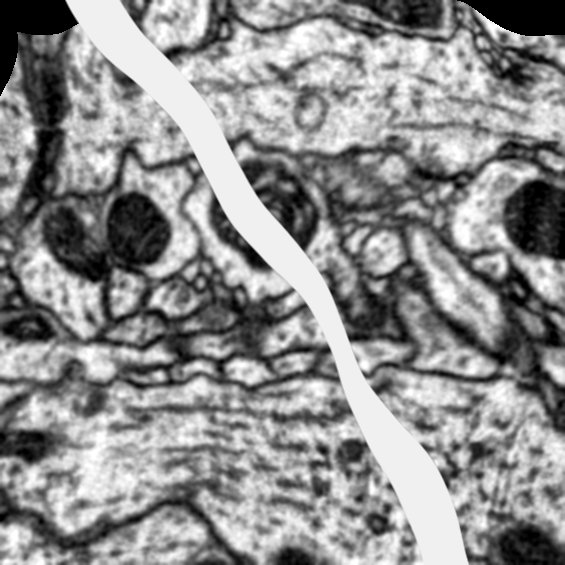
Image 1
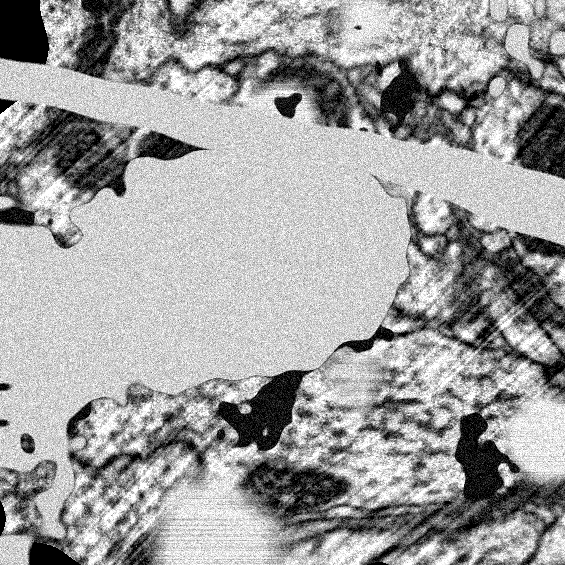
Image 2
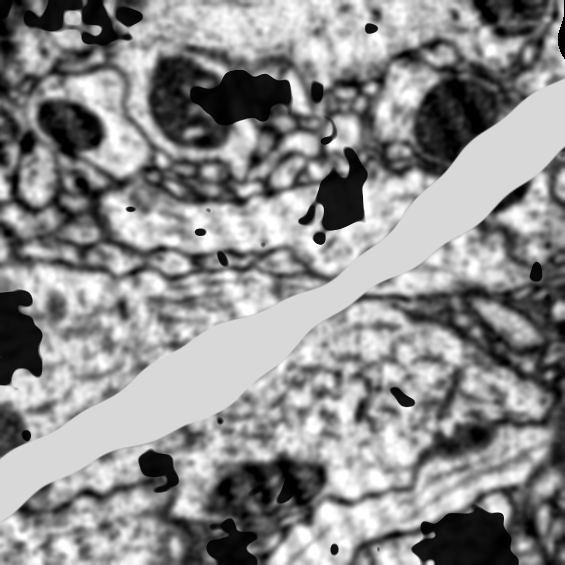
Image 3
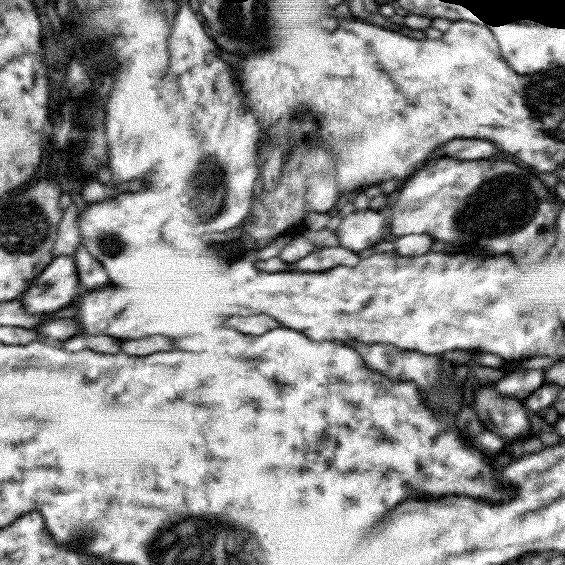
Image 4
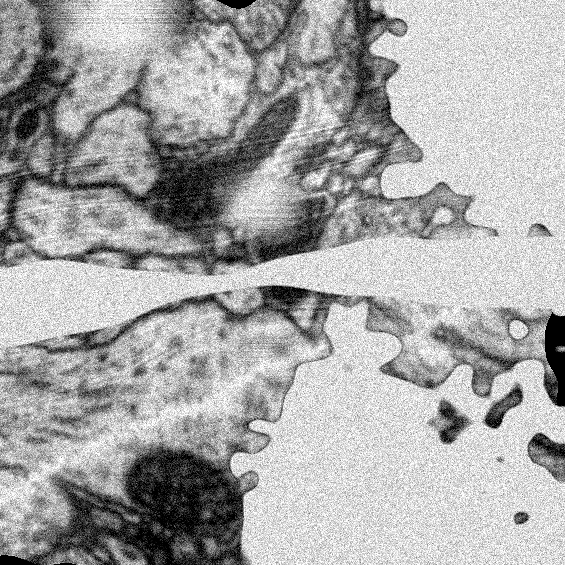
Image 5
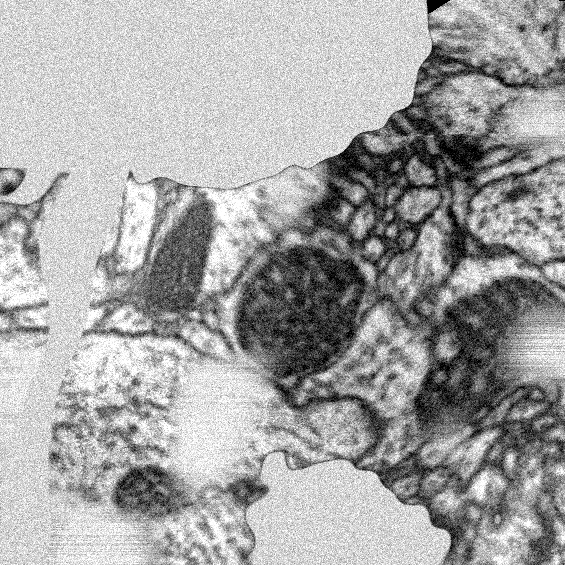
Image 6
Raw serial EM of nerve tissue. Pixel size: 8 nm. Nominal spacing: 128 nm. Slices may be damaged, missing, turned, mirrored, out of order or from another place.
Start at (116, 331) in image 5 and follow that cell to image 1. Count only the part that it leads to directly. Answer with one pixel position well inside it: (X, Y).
(250, 372)

